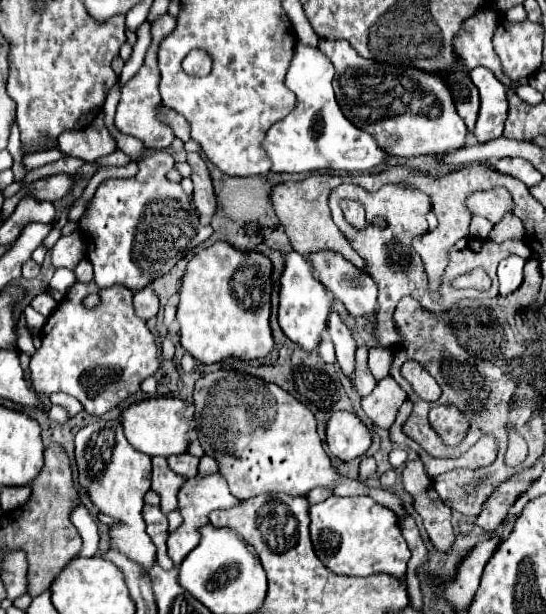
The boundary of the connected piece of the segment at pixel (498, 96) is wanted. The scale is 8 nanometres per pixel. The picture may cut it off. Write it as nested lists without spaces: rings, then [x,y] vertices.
[[[478,66],[470,72],[474,86],[480,92],[480,114],[474,128],[478,142],[490,142],[502,136],[504,122],[508,116],[506,86],[492,74],[492,70]]]

